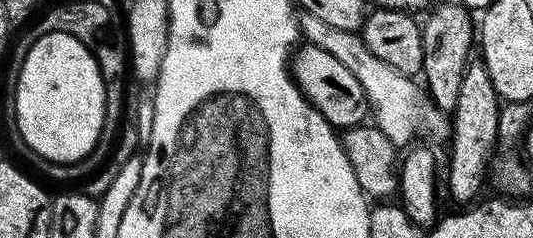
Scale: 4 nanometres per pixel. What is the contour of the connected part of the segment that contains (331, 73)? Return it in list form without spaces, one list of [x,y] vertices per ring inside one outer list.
[[[310,43],[300,44],[294,50],[289,68],[295,79],[295,86],[302,91],[307,102],[336,130],[352,129],[368,120],[369,106],[361,83],[357,83],[353,71],[349,71],[345,63],[337,63],[337,59],[329,55],[329,51],[321,51],[321,47]]]

